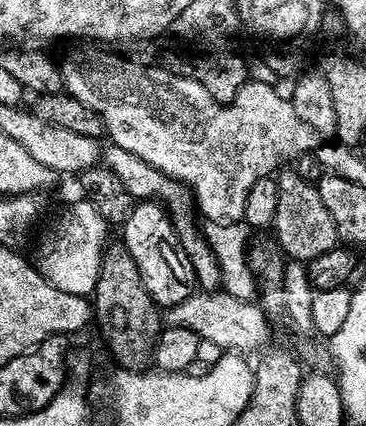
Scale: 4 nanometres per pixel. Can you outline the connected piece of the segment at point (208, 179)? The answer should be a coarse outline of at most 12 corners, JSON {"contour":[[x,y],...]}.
{"contour":[[96,44],[60,64],[66,95],[117,147],[239,223],[281,160],[337,170],[293,103],[251,79],[200,82]]}

